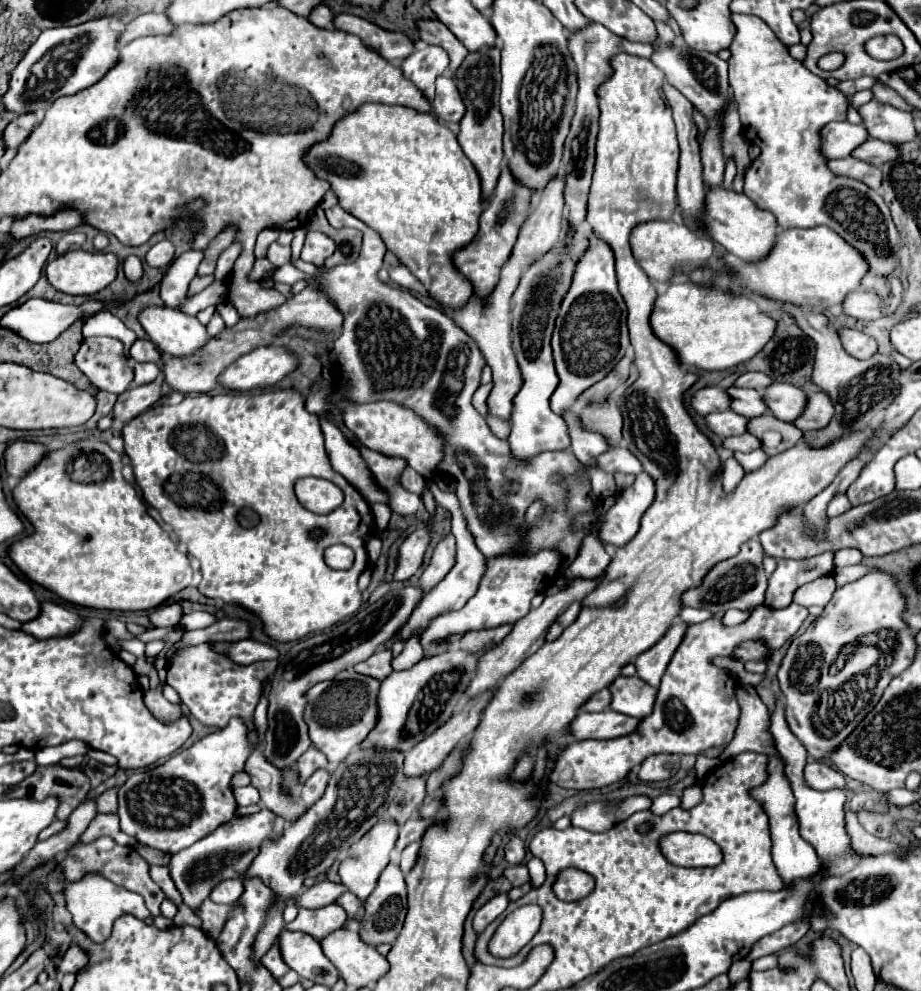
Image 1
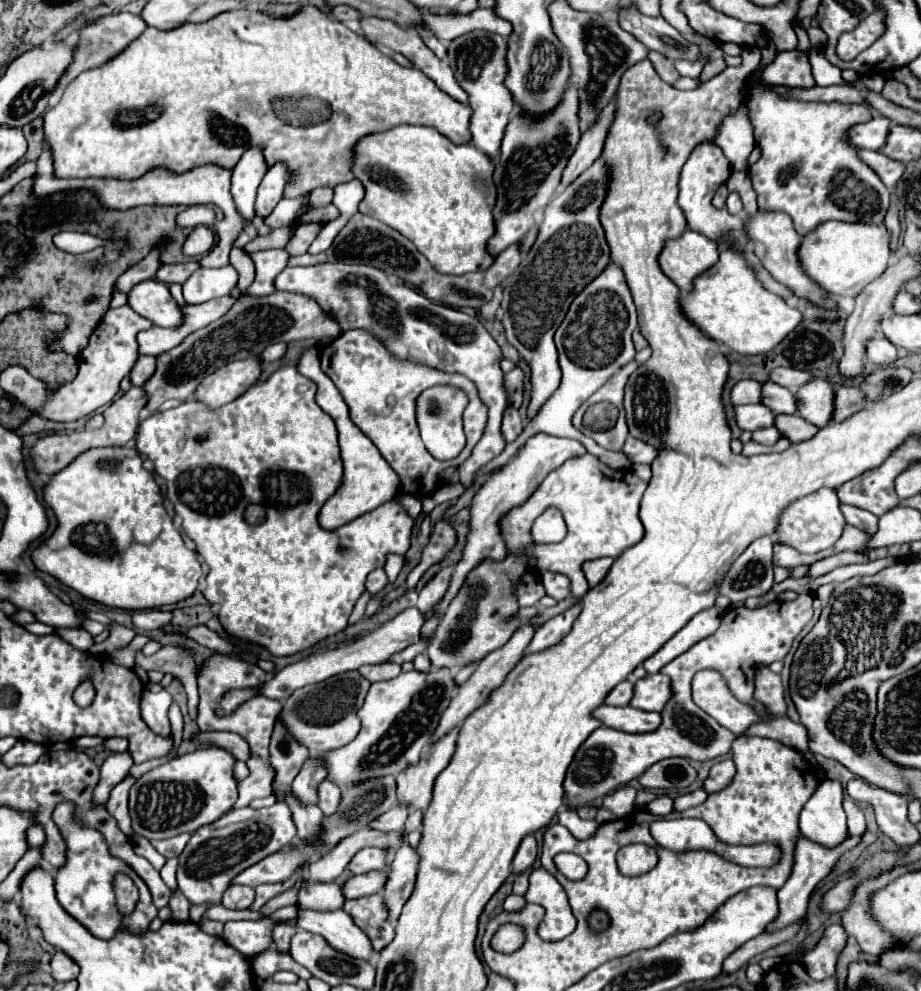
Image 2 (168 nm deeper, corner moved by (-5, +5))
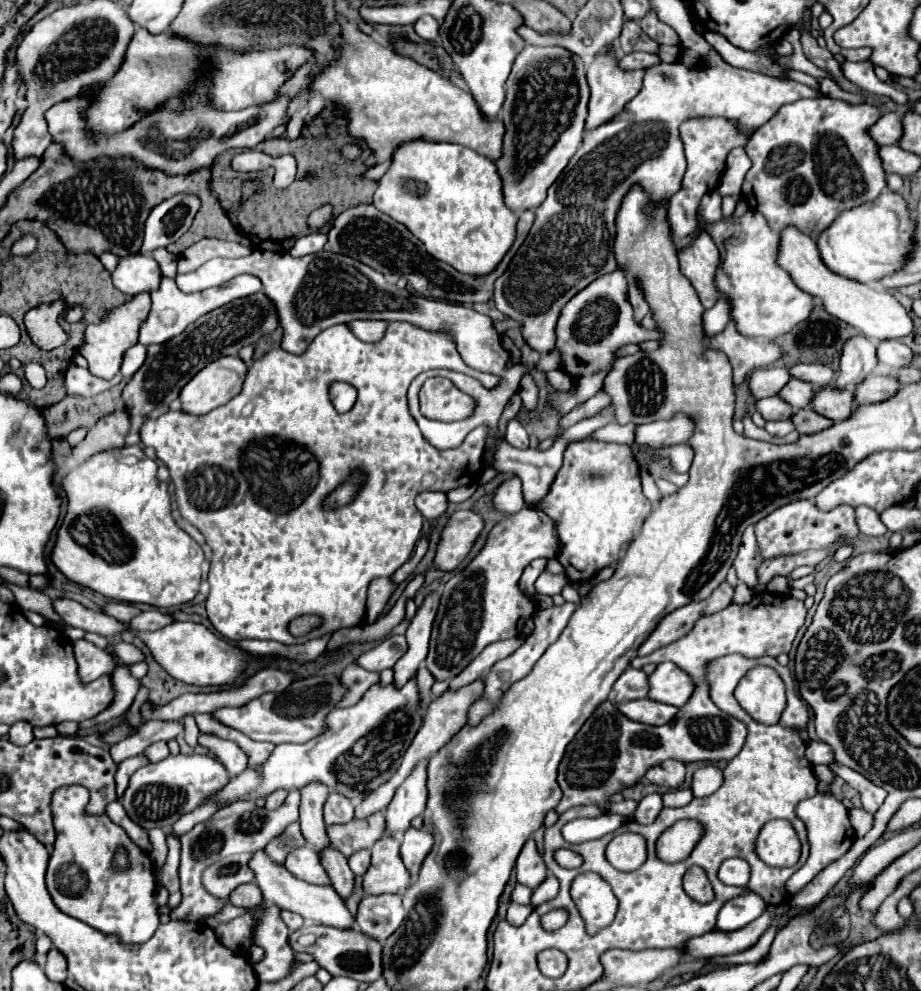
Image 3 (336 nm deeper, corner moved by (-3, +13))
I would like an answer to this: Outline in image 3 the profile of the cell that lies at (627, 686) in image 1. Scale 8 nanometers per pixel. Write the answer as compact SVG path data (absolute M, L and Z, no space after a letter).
M673 662L659 664L655 672L649 674L647 684L649 684L647 696L651 700L677 706L677 708L681 708L693 692L691 678L683 670L679 670Z

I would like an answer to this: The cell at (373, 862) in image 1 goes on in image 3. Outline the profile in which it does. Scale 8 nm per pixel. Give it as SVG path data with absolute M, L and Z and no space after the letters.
M359 850L359 852L355 852L355 854L349 856L349 868L355 874L363 876L365 870L367 870L367 866L369 866L369 860L371 860L371 852L369 850Z

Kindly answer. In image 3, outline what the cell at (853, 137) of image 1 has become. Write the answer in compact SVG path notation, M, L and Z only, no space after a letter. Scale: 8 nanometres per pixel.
M885 112L867 132L879 146L897 144L901 138L901 118L897 112Z

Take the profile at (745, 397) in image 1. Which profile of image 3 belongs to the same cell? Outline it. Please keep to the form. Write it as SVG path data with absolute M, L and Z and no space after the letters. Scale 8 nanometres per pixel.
M791 380L787 382L787 386L781 388L779 396L791 406L791 408L805 408L811 402L811 394L815 392L815 388L807 382L801 380Z

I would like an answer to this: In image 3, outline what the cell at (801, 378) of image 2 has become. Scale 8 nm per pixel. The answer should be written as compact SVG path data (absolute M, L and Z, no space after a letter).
M795 364L789 368L789 374L797 380L815 384L817 388L827 386L833 380L833 370L823 364Z

